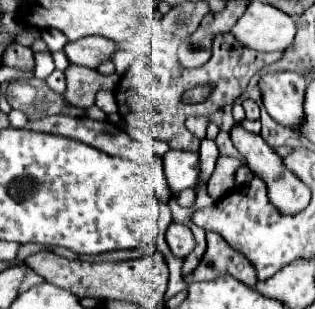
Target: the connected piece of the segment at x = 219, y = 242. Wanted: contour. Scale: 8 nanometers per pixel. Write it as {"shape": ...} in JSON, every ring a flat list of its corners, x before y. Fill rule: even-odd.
{"shape":[[208,233,206,241,208,241,208,251,200,263,200,269,196,269,194,275,186,277,188,283,216,279,228,273,240,279,242,283,246,283,248,287,256,285,256,267,250,263,250,259,244,253,228,245,228,241,218,233]]}

